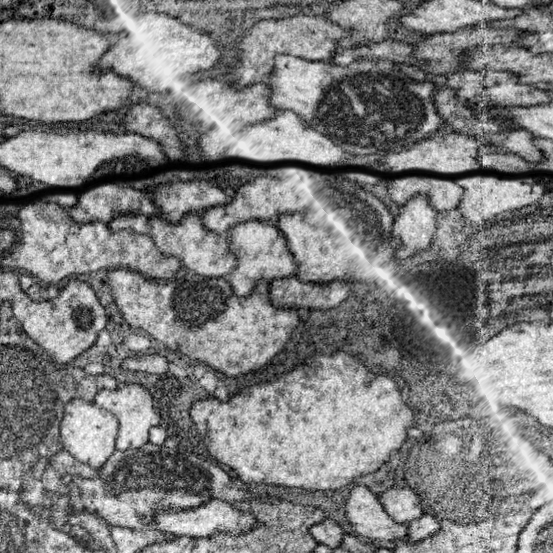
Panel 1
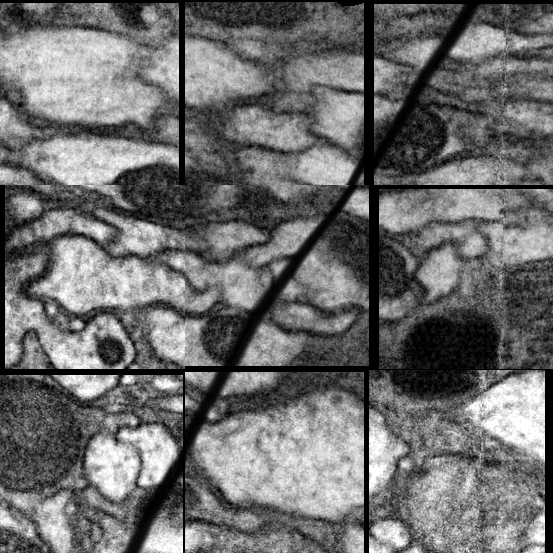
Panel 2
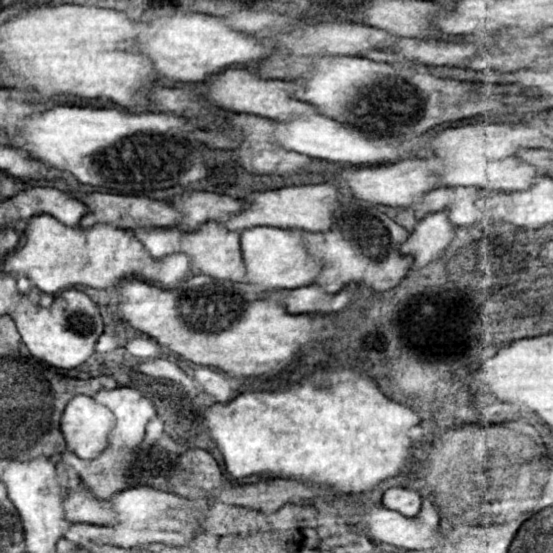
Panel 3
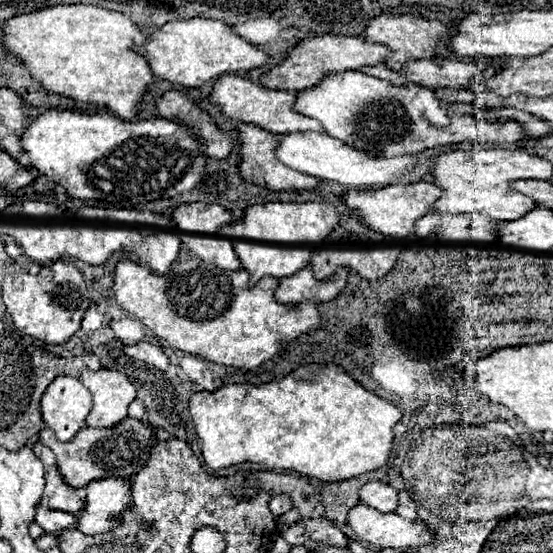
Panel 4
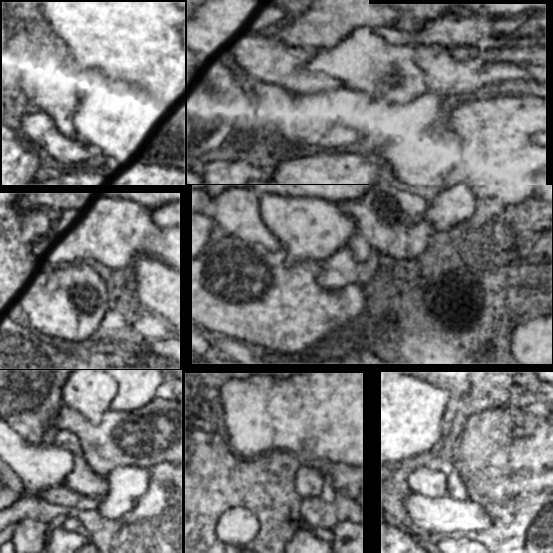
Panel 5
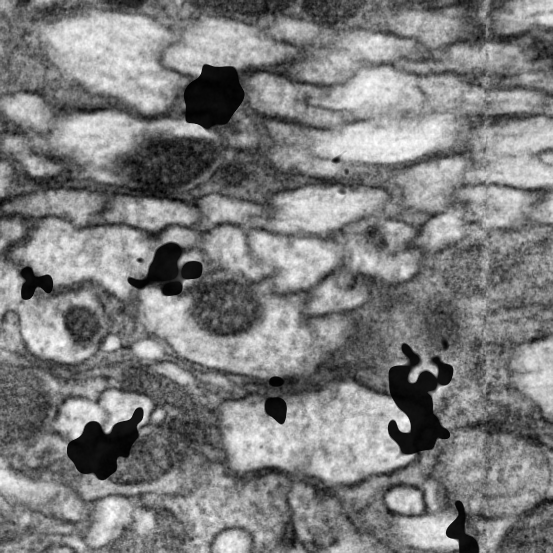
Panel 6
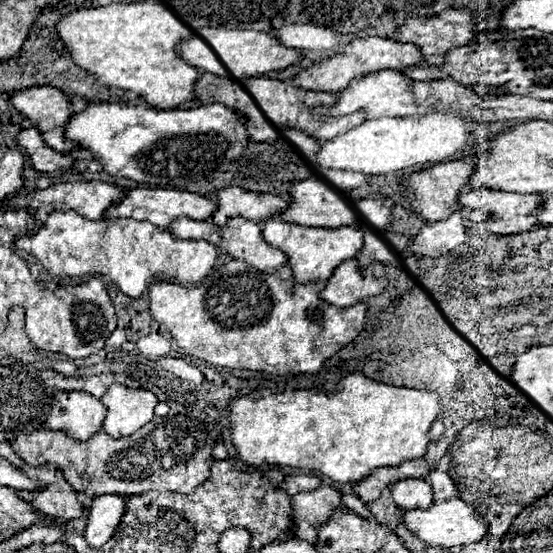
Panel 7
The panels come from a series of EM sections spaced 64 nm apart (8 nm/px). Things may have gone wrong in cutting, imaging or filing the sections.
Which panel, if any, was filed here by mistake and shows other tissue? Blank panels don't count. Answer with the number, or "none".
none

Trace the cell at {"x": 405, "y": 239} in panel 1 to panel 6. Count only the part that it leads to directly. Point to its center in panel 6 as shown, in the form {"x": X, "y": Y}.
{"x": 447, "y": 228}

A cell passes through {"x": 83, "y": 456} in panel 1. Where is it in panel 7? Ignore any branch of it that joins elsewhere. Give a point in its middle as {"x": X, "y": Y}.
{"x": 82, "y": 416}

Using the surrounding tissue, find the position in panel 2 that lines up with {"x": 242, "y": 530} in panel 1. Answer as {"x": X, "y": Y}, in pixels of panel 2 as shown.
{"x": 229, "y": 552}

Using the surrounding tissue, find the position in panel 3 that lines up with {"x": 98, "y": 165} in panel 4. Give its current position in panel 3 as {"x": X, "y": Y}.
{"x": 109, "y": 156}

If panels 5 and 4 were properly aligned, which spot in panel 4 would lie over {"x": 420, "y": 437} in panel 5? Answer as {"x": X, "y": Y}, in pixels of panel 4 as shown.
{"x": 374, "y": 450}

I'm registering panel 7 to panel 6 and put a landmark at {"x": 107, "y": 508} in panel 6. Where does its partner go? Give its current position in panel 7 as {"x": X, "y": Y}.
{"x": 109, "y": 506}

